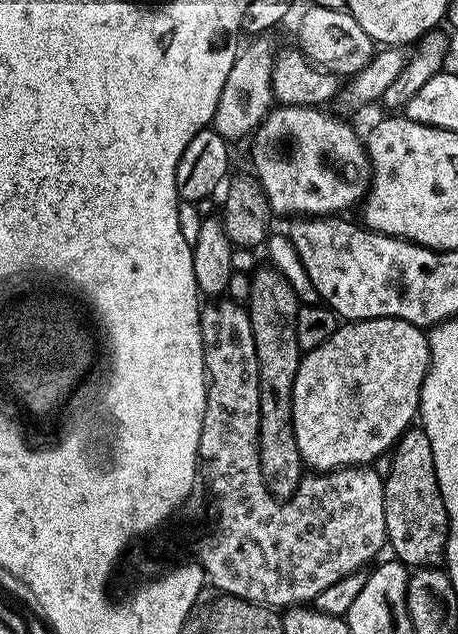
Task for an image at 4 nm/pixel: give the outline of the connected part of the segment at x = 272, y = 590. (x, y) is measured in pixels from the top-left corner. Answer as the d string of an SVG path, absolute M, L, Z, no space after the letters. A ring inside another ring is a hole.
M216 297L211 301L203 304L200 312L200 332L202 333L202 341L204 342L204 374L206 376L206 382L208 384L208 396L206 397L206 409L204 410L204 416L202 417L202 429L200 430L200 459L208 466L208 479L212 482L212 499L216 502L216 524L212 527L212 532L208 535L208 540L201 542L198 547L198 563L199 566L203 567L204 573L209 584L212 583L217 587L217 592L233 595L239 599L245 599L251 603L262 603L266 607L273 609L287 609L297 605L308 605L313 601L319 600L320 594L326 589L330 589L330 585L334 585L334 581L342 581L342 577L346 577L350 573L367 568L369 564L373 562L372 558L379 553L380 550L385 550L386 547L386 517L384 516L384 480L379 472L376 471L375 466L365 465L362 467L339 467L336 471L325 471L323 473L308 473L305 474L304 478L301 479L298 489L292 494L290 499L283 501L275 499L270 492L266 489L266 485L262 481L262 473L260 472L260 448L258 446L258 440L260 437L260 402L258 401L258 357L256 356L256 350L254 349L254 333L250 329L250 317L248 316L247 310L241 304L236 303L233 299L227 297Z

